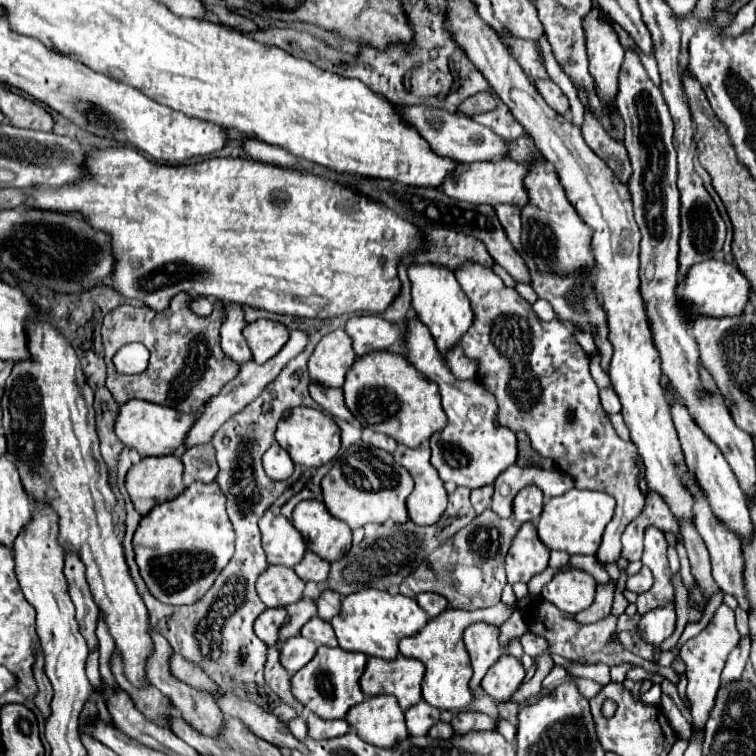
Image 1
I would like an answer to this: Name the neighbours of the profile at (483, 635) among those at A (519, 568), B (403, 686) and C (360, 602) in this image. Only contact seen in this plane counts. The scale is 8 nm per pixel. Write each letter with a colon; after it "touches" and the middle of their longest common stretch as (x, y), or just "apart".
A: apart
B: apart
C: apart

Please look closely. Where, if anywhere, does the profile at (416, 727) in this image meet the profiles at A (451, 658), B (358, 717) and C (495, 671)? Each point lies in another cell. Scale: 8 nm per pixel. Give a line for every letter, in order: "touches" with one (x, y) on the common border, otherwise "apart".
A: touches (431, 705)
B: touches (405, 723)
C: apart

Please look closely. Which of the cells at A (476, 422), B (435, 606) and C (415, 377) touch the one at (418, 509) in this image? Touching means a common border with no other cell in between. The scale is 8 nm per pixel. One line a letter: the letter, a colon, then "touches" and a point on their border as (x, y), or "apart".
A: touches (432, 464)
B: apart
C: touches (413, 447)

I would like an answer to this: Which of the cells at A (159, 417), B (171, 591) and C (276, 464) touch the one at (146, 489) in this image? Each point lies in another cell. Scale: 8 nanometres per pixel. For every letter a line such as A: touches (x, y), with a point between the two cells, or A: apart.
A: touches (158, 456)
B: touches (165, 501)
C: apart

